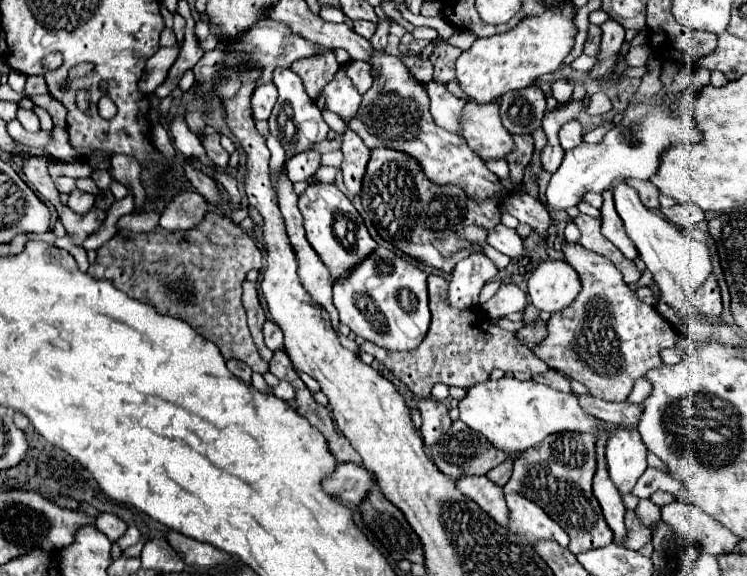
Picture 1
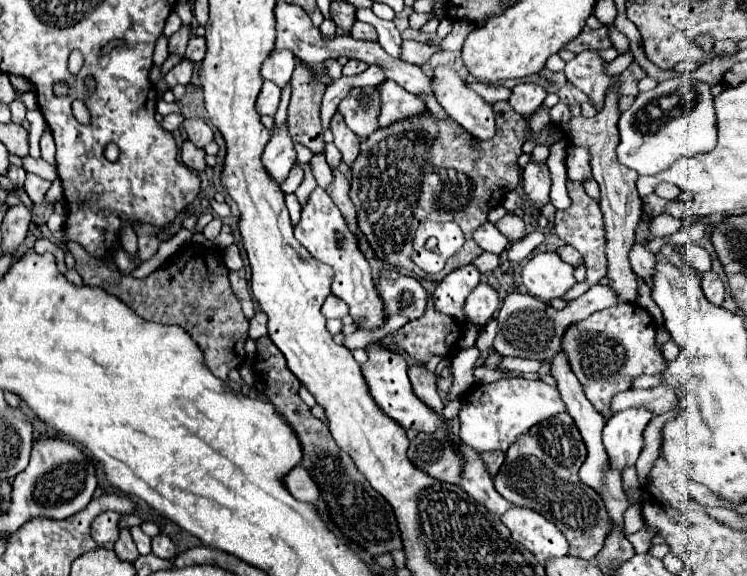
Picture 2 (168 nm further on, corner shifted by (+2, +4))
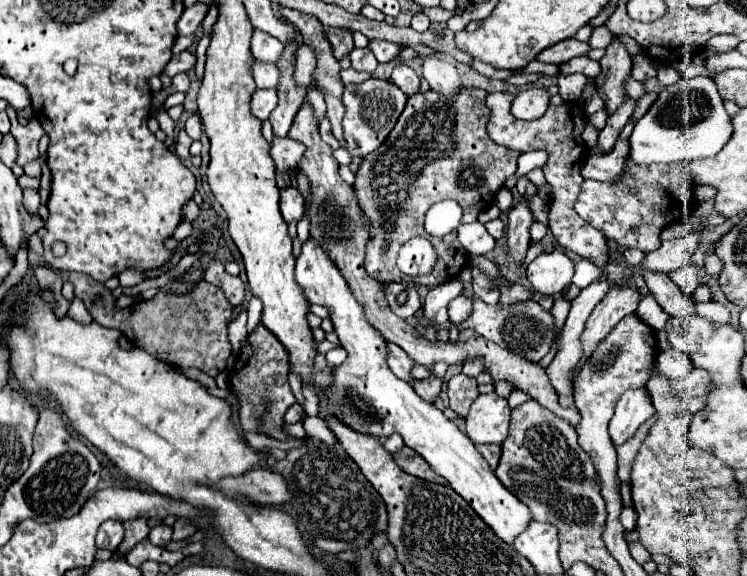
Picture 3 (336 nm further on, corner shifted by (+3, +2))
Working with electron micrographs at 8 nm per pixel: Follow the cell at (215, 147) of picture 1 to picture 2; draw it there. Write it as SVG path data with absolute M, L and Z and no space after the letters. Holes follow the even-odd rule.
M185 119L185 131L191 143L195 143L197 147L205 147L207 143L213 141L213 131L209 129L209 125L205 125L203 119Z

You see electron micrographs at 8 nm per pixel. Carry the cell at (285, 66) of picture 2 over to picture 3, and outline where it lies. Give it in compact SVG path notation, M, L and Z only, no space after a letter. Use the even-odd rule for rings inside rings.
M260 29L254 31L254 37L252 37L252 55L258 61L276 63L282 57L282 51L284 51L284 45L276 37L272 37L268 33L262 33Z

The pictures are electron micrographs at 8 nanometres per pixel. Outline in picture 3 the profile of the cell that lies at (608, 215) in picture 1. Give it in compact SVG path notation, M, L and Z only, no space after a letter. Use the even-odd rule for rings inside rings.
M644 273L646 287L656 297L658 305L672 317L694 317L694 303L666 273Z

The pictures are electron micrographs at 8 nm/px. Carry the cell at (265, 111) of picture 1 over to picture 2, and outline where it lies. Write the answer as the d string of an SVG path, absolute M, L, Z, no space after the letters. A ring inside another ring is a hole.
M265 81L263 89L257 97L257 111L259 115L275 115L277 107L279 107L279 97L281 97L281 89L275 83Z

